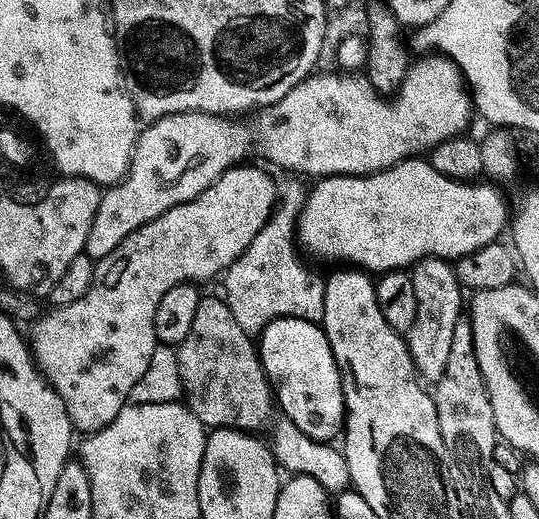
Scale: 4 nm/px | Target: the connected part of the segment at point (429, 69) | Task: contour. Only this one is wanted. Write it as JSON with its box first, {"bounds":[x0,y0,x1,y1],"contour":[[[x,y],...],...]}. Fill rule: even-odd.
{"bounds":[85,55,477,263],"contour":[[[427,55],[417,60],[410,66],[407,78],[395,96],[388,99],[378,93],[371,86],[368,78],[363,75],[344,75],[339,73],[323,73],[312,75],[301,84],[289,91],[289,95],[285,95],[285,99],[281,99],[276,105],[269,105],[260,108],[254,114],[255,122],[250,125],[247,119],[232,119],[231,117],[215,117],[212,113],[178,113],[177,115],[169,115],[161,118],[160,121],[150,122],[140,132],[139,142],[135,145],[135,153],[132,155],[131,166],[126,177],[116,185],[110,186],[103,194],[103,202],[97,211],[97,215],[93,219],[93,231],[89,231],[89,239],[85,250],[86,256],[92,257],[97,263],[105,260],[109,255],[113,255],[113,251],[117,251],[117,247],[121,247],[121,243],[125,243],[125,239],[129,239],[129,235],[139,233],[141,227],[145,227],[149,223],[153,223],[157,219],[161,219],[161,215],[165,215],[169,211],[173,211],[173,207],[181,207],[188,205],[191,201],[195,201],[205,191],[209,191],[211,185],[217,182],[228,173],[229,170],[242,166],[243,161],[251,152],[256,149],[263,157],[268,157],[275,165],[280,165],[283,169],[288,169],[291,175],[303,177],[315,177],[314,179],[322,179],[324,177],[367,177],[370,173],[384,173],[387,169],[400,165],[403,161],[422,158],[424,155],[430,154],[431,150],[437,148],[441,143],[452,141],[454,137],[464,136],[468,132],[467,128],[471,125],[471,116],[476,116],[477,110],[472,94],[469,92],[469,86],[459,70],[458,65],[449,57],[442,55]]]}

